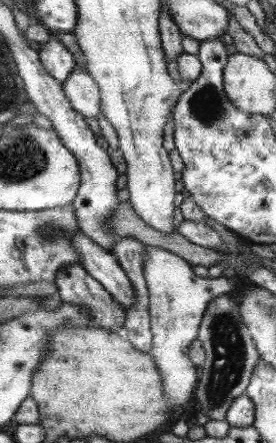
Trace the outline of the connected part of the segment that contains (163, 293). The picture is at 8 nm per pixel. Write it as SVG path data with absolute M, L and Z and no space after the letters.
M143 247L142 271L148 292L151 348L149 355L161 373L165 400L172 407L181 407L191 399L197 385L197 371L189 359L190 346L197 340L198 325L210 299L236 289L235 277L220 276L202 279L194 275L192 266L166 250Z

